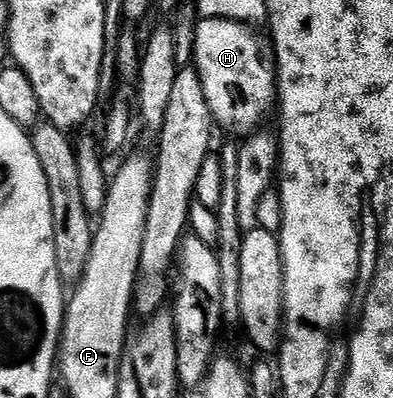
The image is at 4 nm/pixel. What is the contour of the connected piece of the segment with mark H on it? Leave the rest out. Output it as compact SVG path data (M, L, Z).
M202 18L200 24L202 26L198 26L194 30L194 34L198 38L202 38L202 42L198 42L194 46L194 59L192 59L193 65L197 67L199 72L199 77L202 80L204 96L207 97L207 103L210 106L210 114L213 118L213 121L217 123L220 127L227 126L230 130L248 130L247 132L253 131L258 121L261 120L262 117L265 116L266 113L271 113L272 107L276 102L276 90L275 90L275 82L276 82L276 59L272 53L272 46L269 41L265 37L261 38L260 35L257 34L254 30L249 30L251 27L247 25L245 22L237 22L228 18Z

